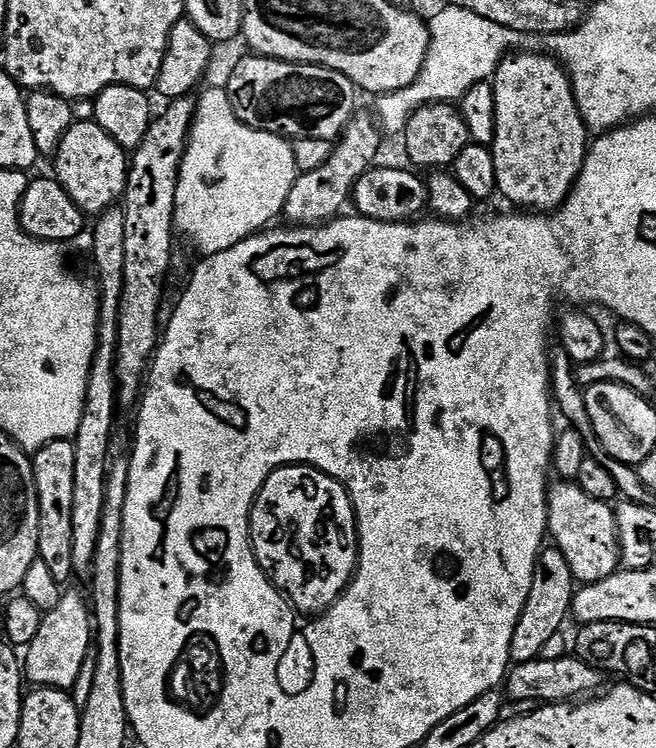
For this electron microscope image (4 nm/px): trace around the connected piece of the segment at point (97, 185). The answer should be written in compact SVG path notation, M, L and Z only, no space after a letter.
M77 119L70 126L70 130L64 135L60 143L60 149L54 153L55 160L55 179L59 180L60 185L70 194L70 198L74 198L76 205L86 214L92 214L92 212L95 212L95 214L104 213L125 195L130 167L129 153L120 148L118 142L114 142L114 138L110 138L110 134L106 134L106 130L102 130L102 126L97 124L95 119Z

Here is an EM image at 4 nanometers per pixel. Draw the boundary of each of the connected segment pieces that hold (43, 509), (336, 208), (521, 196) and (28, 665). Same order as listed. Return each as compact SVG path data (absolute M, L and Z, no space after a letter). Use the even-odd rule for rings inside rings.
M55 440L31 457L36 493L40 499L40 550L43 567L57 582L74 576L74 486L76 485L76 446L72 440Z
M353 116L344 130L344 135L339 137L332 157L321 168L316 168L305 176L304 173L297 175L290 190L290 198L284 203L283 215L289 216L292 219L289 221L300 226L316 226L321 222L337 219L338 214L345 211L344 203L353 199L356 181L360 179L360 175L377 163L380 136L382 137L381 125L372 116Z
M520 52L517 56L513 54L505 55L500 61L500 65L496 67L494 77L495 95L496 95L496 136L493 138L490 145L492 149L492 157L494 158L494 166L496 167L496 187L499 195L505 196L508 200L513 200L516 204L525 204L525 209L528 210L548 210L551 204L555 206L563 205L567 195L572 191L578 180L577 169L572 169L568 164L583 165L585 155L590 147L590 132L584 123L580 108L576 105L574 98L574 90L572 89L572 80L568 77L560 61L553 58L551 55L540 52ZM520 132L520 177L516 177L516 135Z
M68 591L64 594L61 595L60 597L60 602L58 604L58 606L49 609L44 615L43 615L43 622L42 622L42 626L39 627L39 630L37 632L37 634L35 635L35 638L31 640L30 644L27 645L26 651L28 652L25 654L23 653L22 656L22 672L23 675L26 677L27 683L29 680L29 685L32 686L39 686L41 688L62 688L65 690L72 690L75 689L75 684L79 682L80 680L80 675L83 674L84 672L84 663L87 662L89 663L90 660L90 652L89 652L89 656L88 656L88 650L89 648L92 648L94 644L94 622L92 619L92 614L89 608L89 605L86 604L85 602L82 600L81 596L76 593L76 592L70 592L68 593Z

